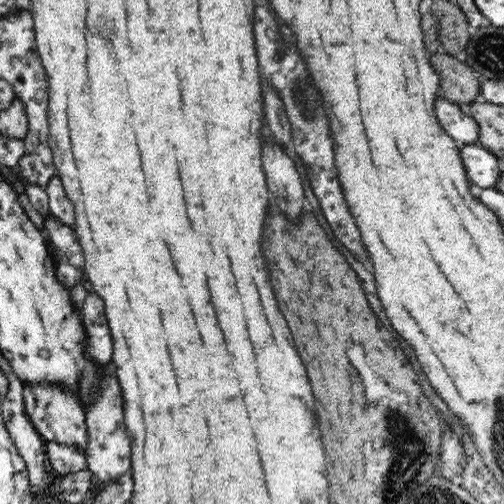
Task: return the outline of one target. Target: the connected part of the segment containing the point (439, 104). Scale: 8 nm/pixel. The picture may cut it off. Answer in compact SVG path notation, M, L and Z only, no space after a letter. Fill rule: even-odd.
M444 95L440 96L436 102L436 115L446 134L453 138L460 148L476 144L479 135L478 123L461 104L449 101Z

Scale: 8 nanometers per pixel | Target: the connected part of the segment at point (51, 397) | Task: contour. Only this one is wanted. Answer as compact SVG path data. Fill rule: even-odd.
M23 385L23 400L26 415L45 442L54 442L62 446L74 446L85 454L89 449L88 429L86 429L85 410L78 405L78 398L71 390L64 390L62 385Z

